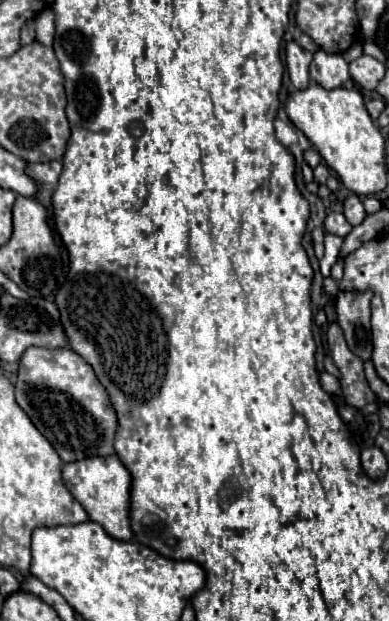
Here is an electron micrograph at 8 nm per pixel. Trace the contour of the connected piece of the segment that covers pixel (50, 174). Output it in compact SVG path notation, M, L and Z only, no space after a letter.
M48 161L48 163L32 163L28 165L26 173L42 185L56 185L62 173L62 161Z

